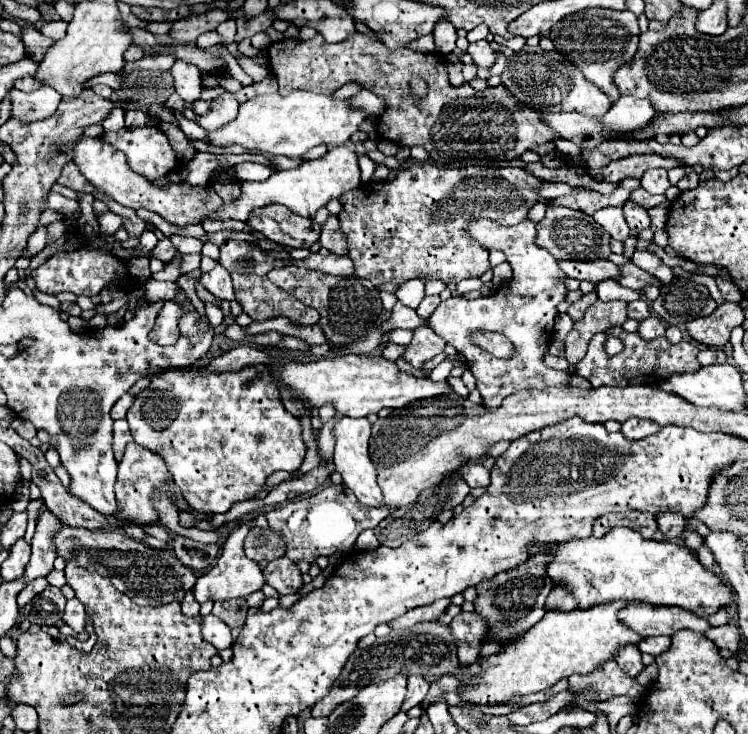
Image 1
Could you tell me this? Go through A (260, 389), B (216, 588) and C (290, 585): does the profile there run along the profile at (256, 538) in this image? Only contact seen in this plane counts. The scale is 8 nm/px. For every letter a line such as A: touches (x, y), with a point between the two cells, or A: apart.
A: apart
B: touches (247, 556)
C: touches (277, 557)

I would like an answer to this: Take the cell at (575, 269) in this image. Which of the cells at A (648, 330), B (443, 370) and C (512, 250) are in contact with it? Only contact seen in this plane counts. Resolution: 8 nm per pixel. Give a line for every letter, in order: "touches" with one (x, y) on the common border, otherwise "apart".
A: apart
B: apart
C: touches (561, 269)

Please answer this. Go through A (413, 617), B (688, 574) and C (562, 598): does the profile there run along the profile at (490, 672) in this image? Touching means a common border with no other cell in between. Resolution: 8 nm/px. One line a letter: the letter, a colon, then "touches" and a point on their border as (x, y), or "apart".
A: apart
B: touches (601, 603)
C: touches (561, 611)

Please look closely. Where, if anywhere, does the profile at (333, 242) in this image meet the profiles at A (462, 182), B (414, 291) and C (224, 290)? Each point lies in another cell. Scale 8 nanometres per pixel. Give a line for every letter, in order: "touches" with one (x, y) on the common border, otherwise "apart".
A: touches (343, 235)
B: apart
C: apart

